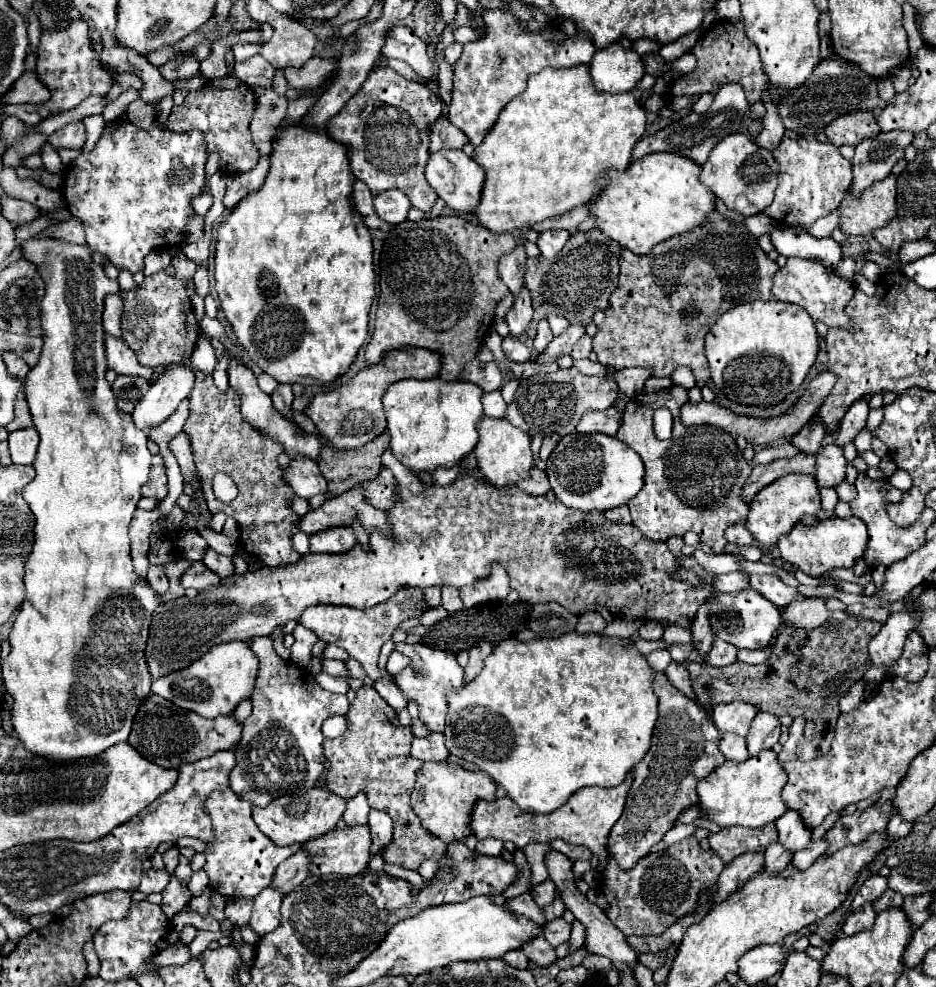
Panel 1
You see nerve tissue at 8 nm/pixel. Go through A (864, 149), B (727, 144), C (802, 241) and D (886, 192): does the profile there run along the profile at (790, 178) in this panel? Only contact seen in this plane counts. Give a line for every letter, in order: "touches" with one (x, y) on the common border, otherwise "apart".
A: touches (852, 175)
B: touches (777, 181)
C: touches (804, 229)
D: touches (840, 211)

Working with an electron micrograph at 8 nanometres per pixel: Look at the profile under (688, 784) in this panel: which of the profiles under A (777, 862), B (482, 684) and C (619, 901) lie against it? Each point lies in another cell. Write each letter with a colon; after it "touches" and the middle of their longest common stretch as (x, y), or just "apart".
A: apart
B: touches (655, 723)
C: touches (622, 866)

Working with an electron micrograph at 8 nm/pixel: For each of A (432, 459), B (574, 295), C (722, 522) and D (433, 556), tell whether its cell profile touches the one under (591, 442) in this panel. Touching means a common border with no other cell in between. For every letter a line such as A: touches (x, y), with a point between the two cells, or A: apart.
A: apart
B: apart
C: touches (641, 460)
D: touches (577, 508)

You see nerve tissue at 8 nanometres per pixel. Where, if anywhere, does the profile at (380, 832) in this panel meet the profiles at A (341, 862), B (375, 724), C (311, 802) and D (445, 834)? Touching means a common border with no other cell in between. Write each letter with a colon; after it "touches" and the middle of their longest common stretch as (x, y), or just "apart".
A: touches (370, 837)
B: touches (389, 816)
C: apart
D: apart

